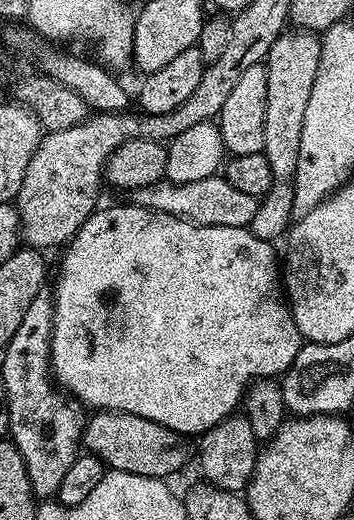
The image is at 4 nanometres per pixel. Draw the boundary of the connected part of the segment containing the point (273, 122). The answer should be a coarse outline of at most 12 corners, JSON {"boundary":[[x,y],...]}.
{"boundary":[[285,31],[266,58],[264,158],[272,183],[251,231],[279,242],[318,75],[320,37]]}

